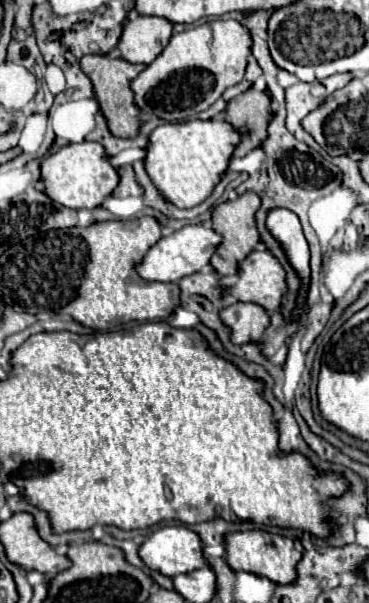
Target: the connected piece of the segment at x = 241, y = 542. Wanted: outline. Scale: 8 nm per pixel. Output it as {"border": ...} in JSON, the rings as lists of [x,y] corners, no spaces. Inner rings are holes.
{"border":[[[243,531],[227,535],[227,553],[225,559],[235,571],[249,571],[261,577],[267,577],[279,585],[297,581],[297,563],[301,561],[301,551],[295,547],[291,539],[283,539],[279,535],[269,535],[265,531]]]}

